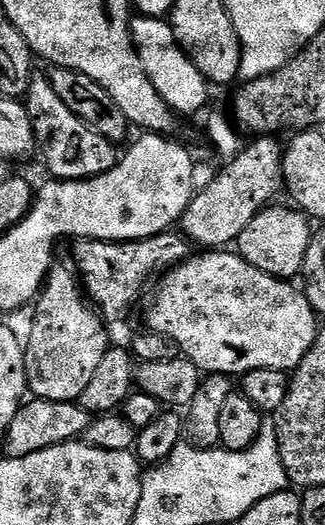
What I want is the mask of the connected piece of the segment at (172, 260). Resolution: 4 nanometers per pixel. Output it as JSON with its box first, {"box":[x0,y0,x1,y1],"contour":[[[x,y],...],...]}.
{"box":[72,233,191,325],"contour":[[[180,233],[153,235],[149,239],[136,239],[130,243],[104,243],[98,239],[82,239],[74,242],[72,247],[72,262],[88,302],[97,308],[101,318],[109,325],[123,322],[136,309],[149,282],[152,284],[166,272],[173,271],[191,255],[191,244]]]}

